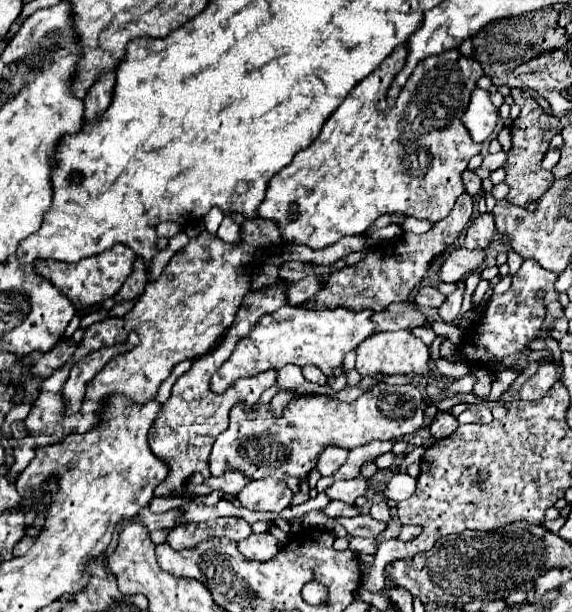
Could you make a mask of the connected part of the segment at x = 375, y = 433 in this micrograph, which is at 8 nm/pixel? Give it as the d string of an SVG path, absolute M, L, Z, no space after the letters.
M378 384L350 404L330 396L298 396L288 402L282 418L272 416L270 404L254 404L250 408L236 404L230 410L230 426L212 446L208 458L212 476L220 476L226 470L226 462L232 462L234 468L242 470L252 480L270 476L286 480L284 474L306 480L310 470L316 468L316 458L324 448L340 446L350 450L372 440L398 440L420 430L424 410L422 394L416 386Z

